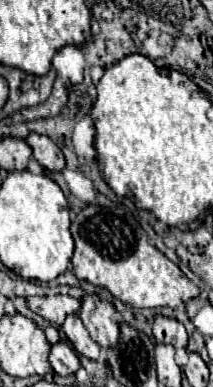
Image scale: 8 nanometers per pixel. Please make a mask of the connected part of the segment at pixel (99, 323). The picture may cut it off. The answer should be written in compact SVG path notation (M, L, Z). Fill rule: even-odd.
M96 294L82 298L78 316L82 318L92 340L100 348L116 348L120 340L120 320L116 308Z

